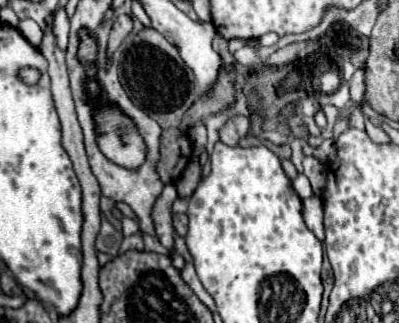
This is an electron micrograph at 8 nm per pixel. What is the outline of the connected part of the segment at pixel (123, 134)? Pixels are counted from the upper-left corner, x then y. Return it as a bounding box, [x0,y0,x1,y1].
[95,107,145,167]

